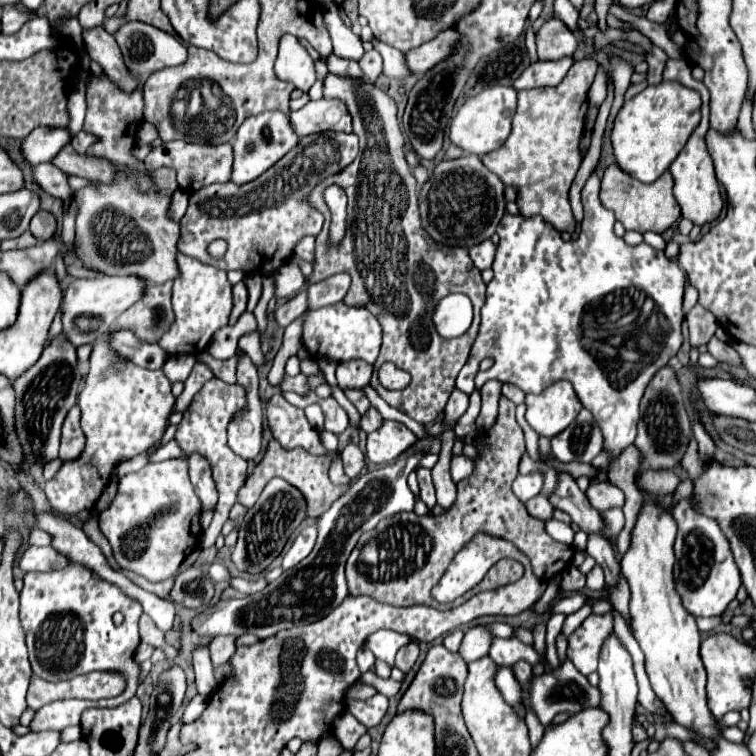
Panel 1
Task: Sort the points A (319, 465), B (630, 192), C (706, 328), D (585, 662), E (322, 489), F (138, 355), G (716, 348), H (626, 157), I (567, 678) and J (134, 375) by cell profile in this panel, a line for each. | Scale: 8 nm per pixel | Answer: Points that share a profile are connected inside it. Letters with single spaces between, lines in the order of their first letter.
A E
B
C
D
F
G
H
I
J

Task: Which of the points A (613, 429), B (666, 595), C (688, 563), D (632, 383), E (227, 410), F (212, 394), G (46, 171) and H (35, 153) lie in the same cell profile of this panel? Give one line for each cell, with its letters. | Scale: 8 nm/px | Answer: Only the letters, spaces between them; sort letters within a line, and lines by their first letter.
A D
B
C
E F
G
H

